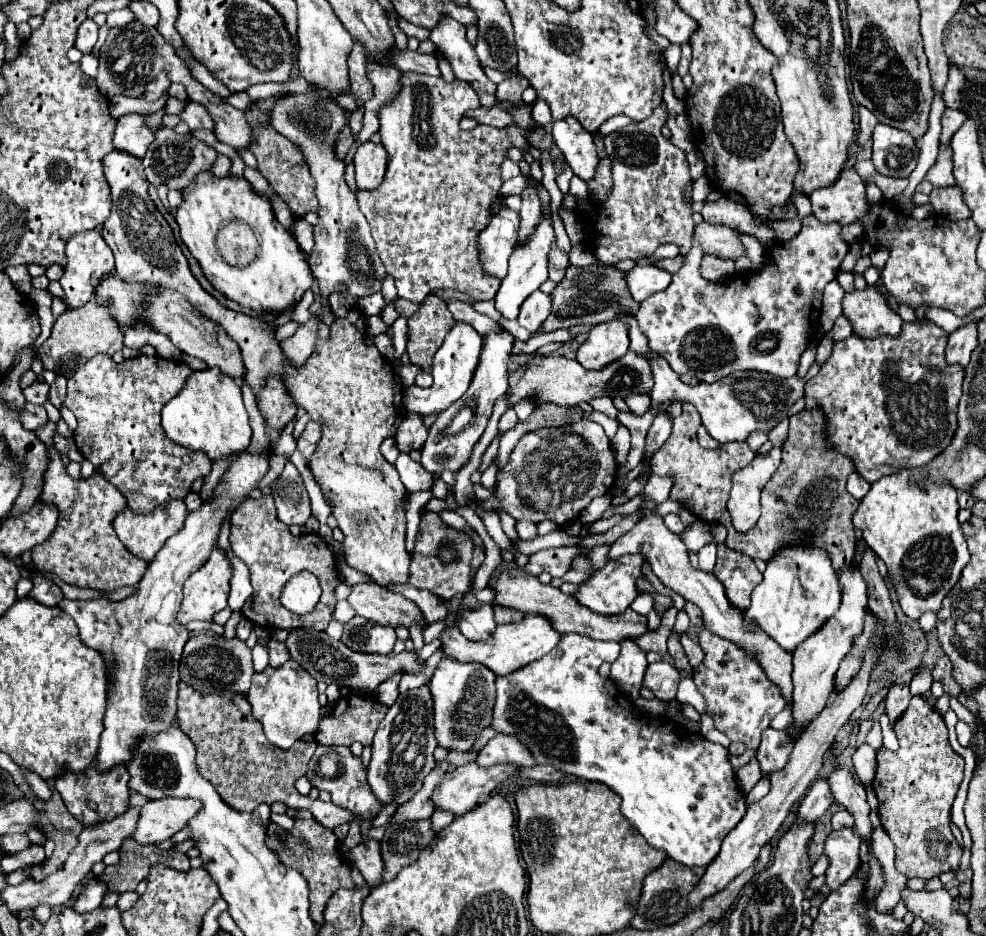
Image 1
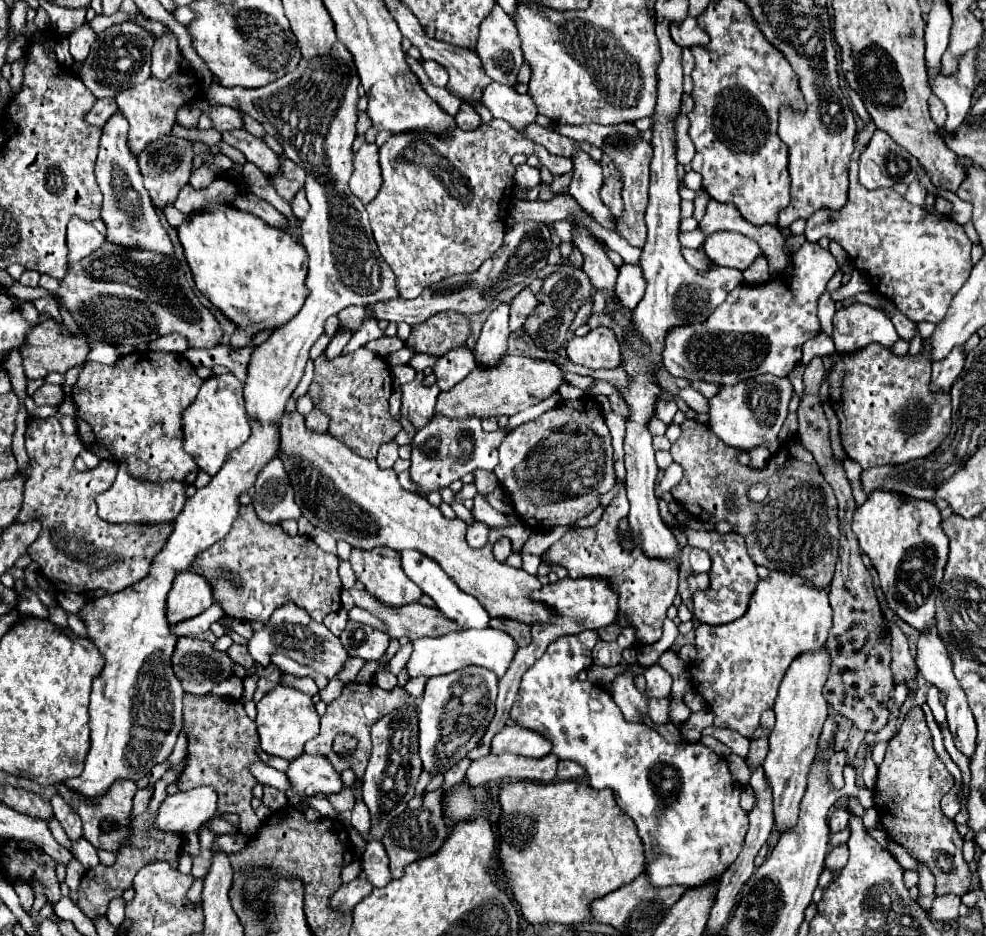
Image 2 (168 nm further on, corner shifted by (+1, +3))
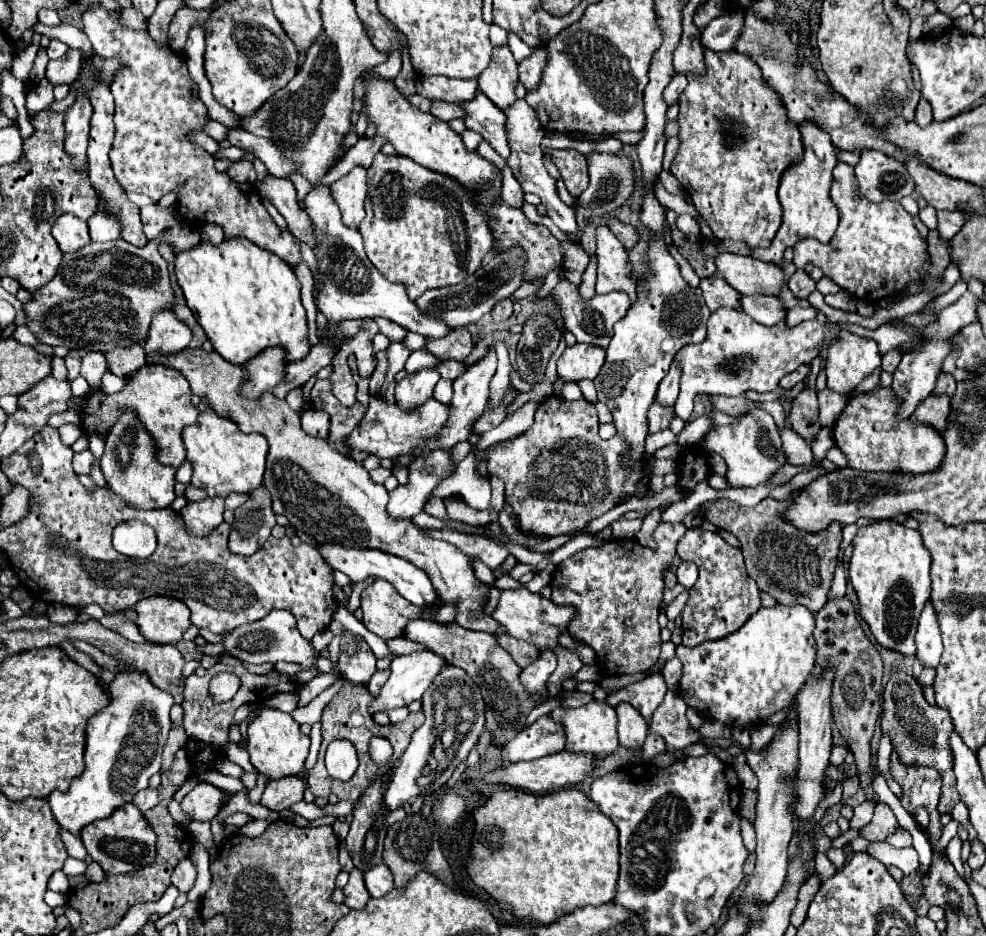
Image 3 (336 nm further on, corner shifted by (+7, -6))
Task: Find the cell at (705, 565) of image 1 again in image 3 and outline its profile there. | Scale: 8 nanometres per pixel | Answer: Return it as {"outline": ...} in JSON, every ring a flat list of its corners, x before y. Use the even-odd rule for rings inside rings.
{"outline":[[682,562,676,568,676,578,678,578,678,584,682,584,684,588,692,588,698,578,698,568,692,562]]}

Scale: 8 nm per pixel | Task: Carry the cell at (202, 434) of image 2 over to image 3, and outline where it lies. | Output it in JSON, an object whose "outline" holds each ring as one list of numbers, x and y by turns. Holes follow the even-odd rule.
{"outline":[[206,410,198,416,196,424,186,426,182,438,188,462,194,468,192,486,206,490,210,498,226,498,232,492,252,494,262,486,268,454,268,442,262,434,242,434,234,422,220,418,214,410]]}

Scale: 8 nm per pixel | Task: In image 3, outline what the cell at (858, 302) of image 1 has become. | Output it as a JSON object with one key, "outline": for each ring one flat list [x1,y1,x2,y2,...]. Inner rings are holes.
{"outline":[[842,332,840,338,828,348,826,356,828,388,838,394,848,394,878,366,880,354,874,342]]}

